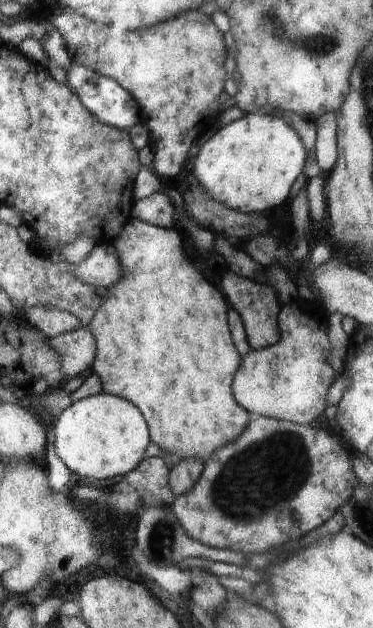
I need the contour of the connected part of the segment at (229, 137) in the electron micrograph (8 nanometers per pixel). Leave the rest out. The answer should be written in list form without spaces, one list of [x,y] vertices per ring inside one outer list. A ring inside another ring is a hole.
[[[246,114],[243,118],[235,120],[219,129],[215,129],[210,133],[209,138],[203,143],[195,157],[194,174],[198,179],[197,184],[205,191],[206,195],[212,197],[215,201],[226,205],[228,208],[239,210],[244,214],[272,212],[278,205],[288,203],[288,193],[297,176],[303,172],[303,166],[307,159],[307,150],[301,142],[297,132],[291,124],[284,119],[279,119],[273,114]]]

